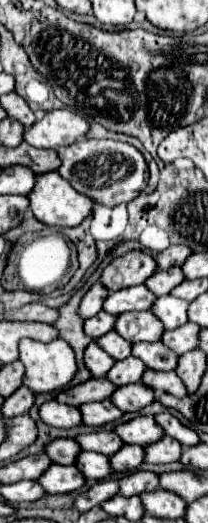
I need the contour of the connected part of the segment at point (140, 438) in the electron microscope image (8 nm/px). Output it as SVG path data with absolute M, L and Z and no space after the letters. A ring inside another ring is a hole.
M144 415L144 417L136 417L128 423L122 423L114 429L124 443L134 443L140 447L148 447L156 441L160 441L166 433L164 429L154 421L152 415Z

